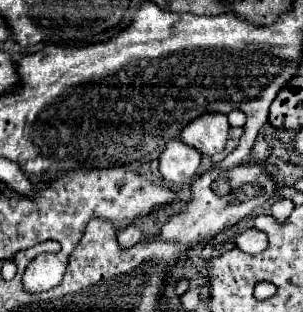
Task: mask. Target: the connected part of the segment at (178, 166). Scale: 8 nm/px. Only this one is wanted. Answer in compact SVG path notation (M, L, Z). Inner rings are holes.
M172 140L166 144L164 152L160 154L160 172L164 180L172 186L190 182L198 174L200 166L200 152L192 146L182 144L180 140Z

